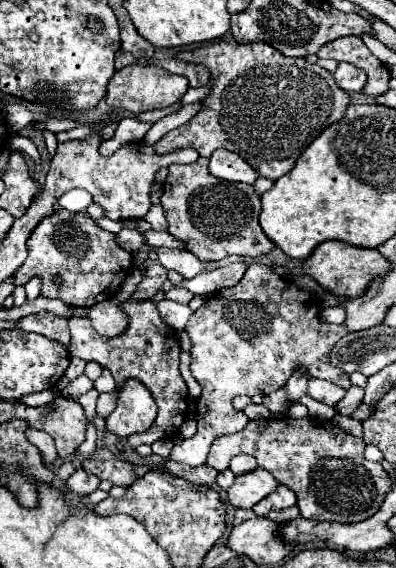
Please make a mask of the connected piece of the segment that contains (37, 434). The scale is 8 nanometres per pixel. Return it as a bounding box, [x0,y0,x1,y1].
[26,428,58,462]

